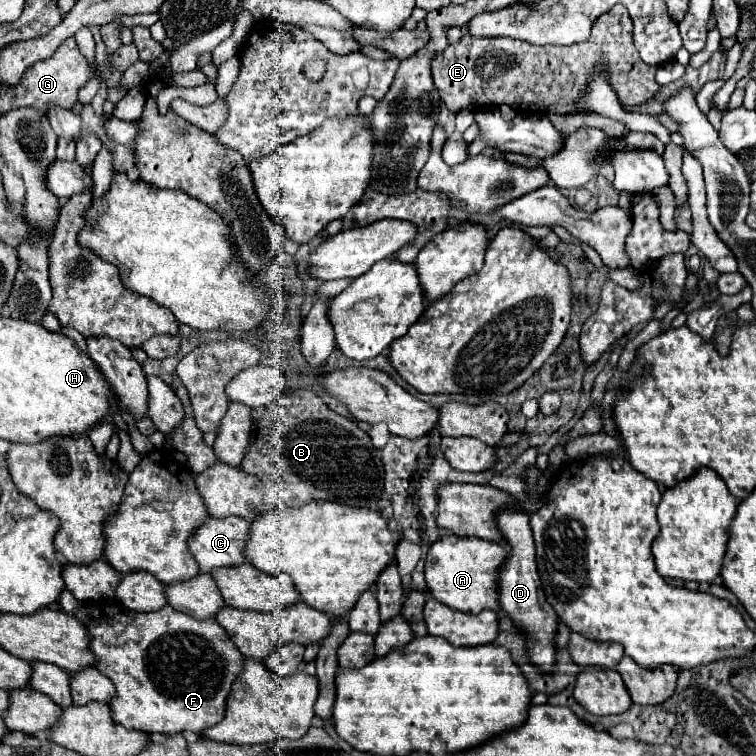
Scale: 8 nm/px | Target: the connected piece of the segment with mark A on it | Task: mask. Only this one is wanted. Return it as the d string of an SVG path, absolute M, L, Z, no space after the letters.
M446 534L440 540L436 540L428 550L428 560L424 566L424 578L428 584L426 592L428 596L436 598L438 602L444 602L452 610L478 614L480 610L490 608L500 614L496 594L496 570L504 562L504 558L506 550L496 542L474 536Z

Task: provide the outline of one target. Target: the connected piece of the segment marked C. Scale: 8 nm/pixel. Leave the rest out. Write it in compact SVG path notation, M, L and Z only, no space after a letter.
M238 516L212 518L198 526L188 538L188 548L196 558L202 572L210 572L222 566L238 566L244 564L246 558L242 554L248 522Z

